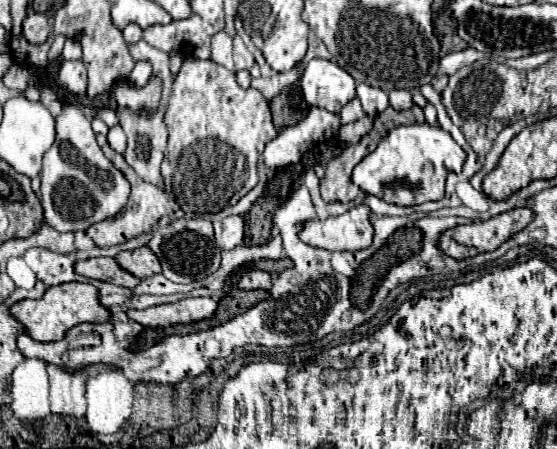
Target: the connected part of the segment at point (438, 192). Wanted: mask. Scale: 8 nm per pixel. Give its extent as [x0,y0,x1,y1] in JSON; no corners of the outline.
[352,125,466,207]

